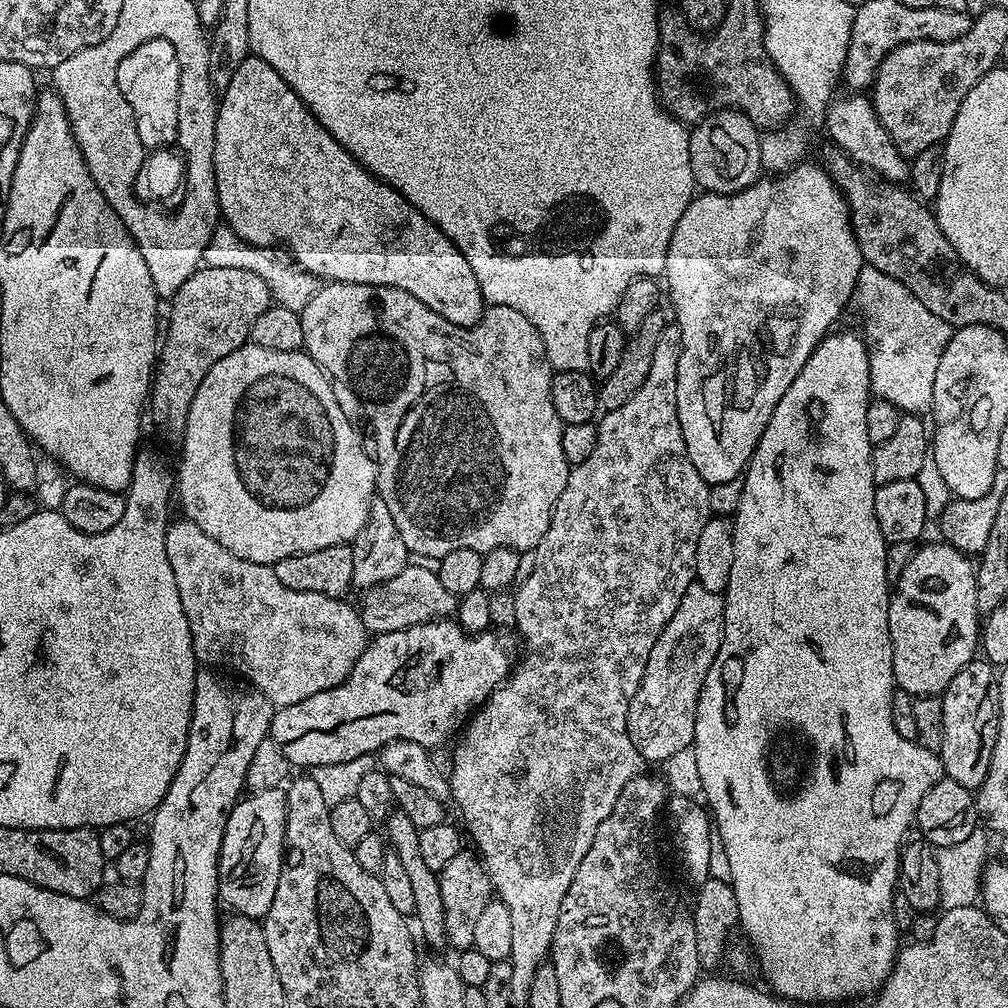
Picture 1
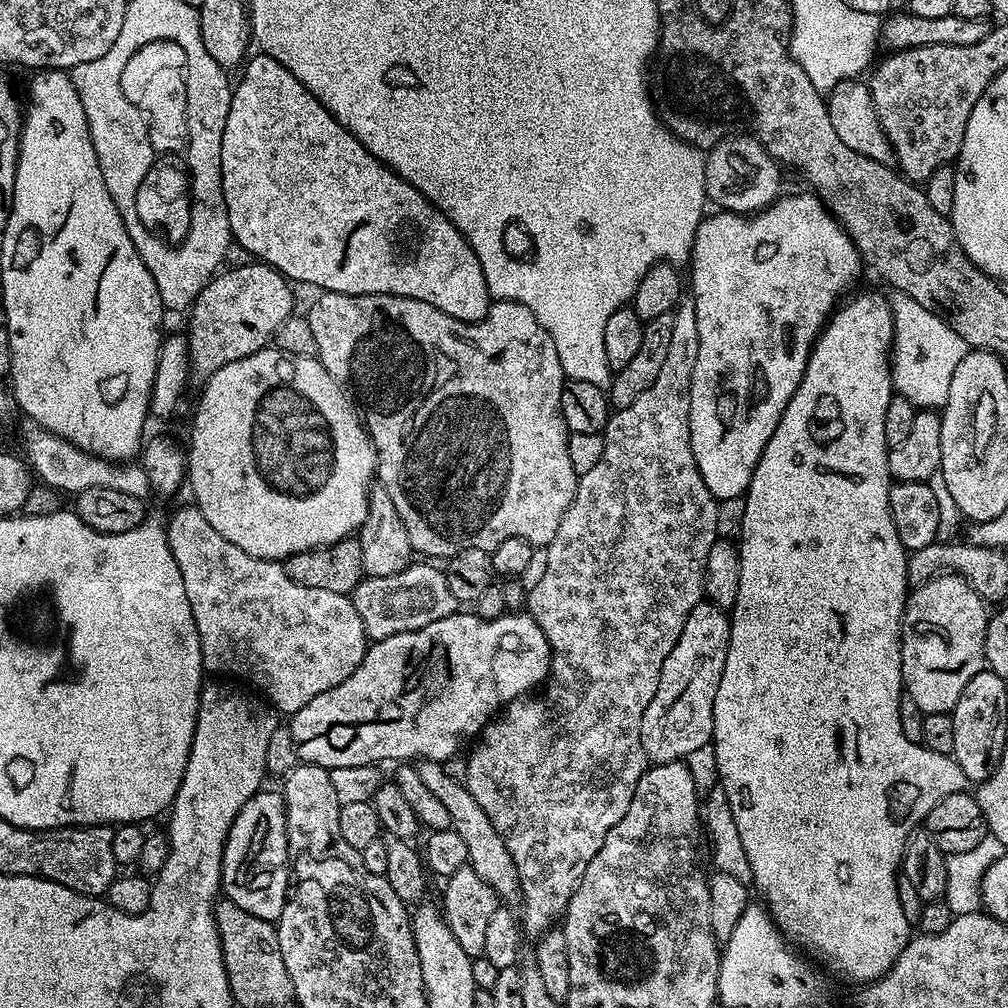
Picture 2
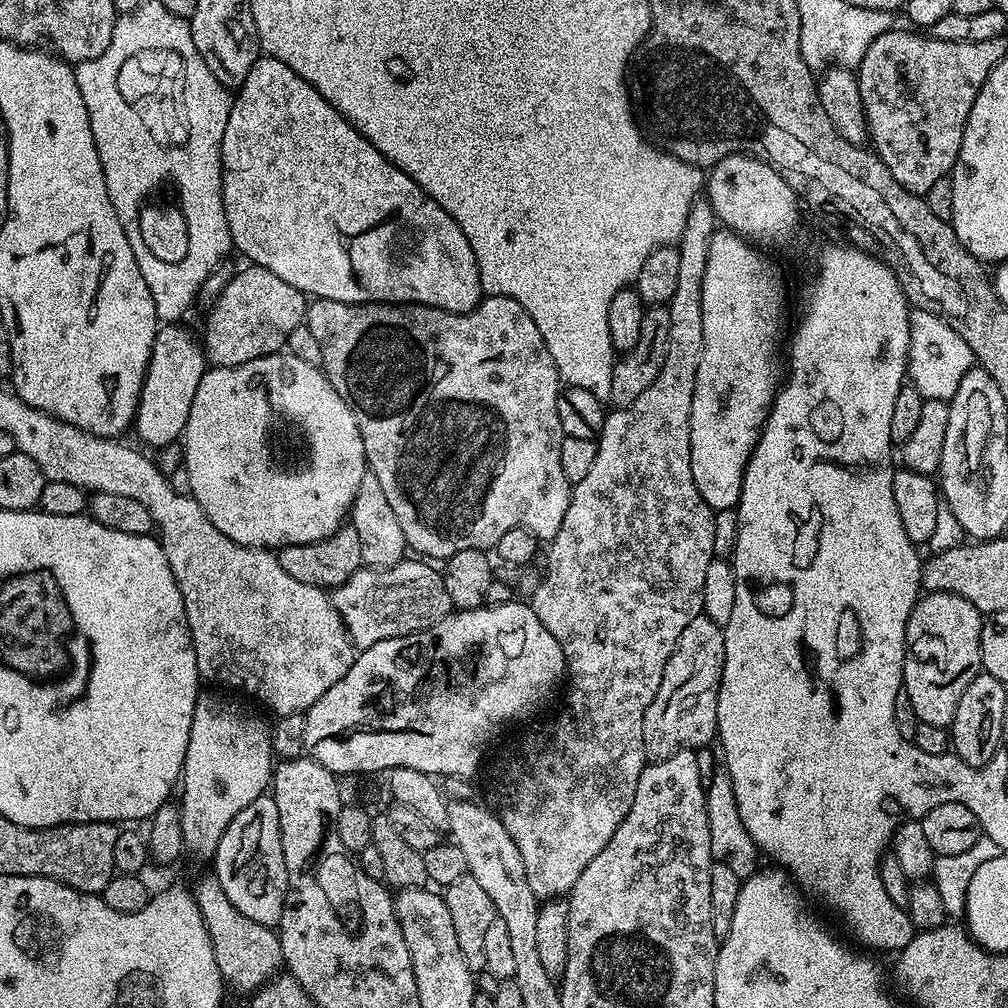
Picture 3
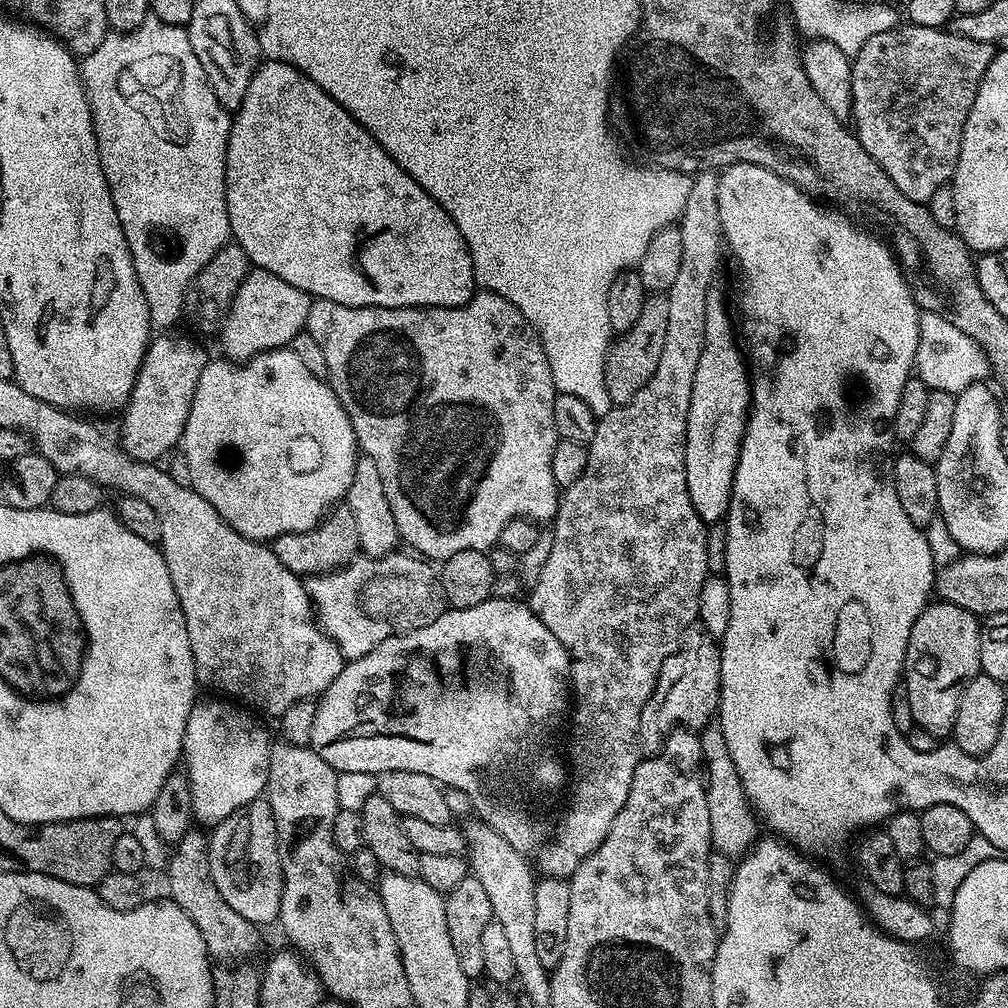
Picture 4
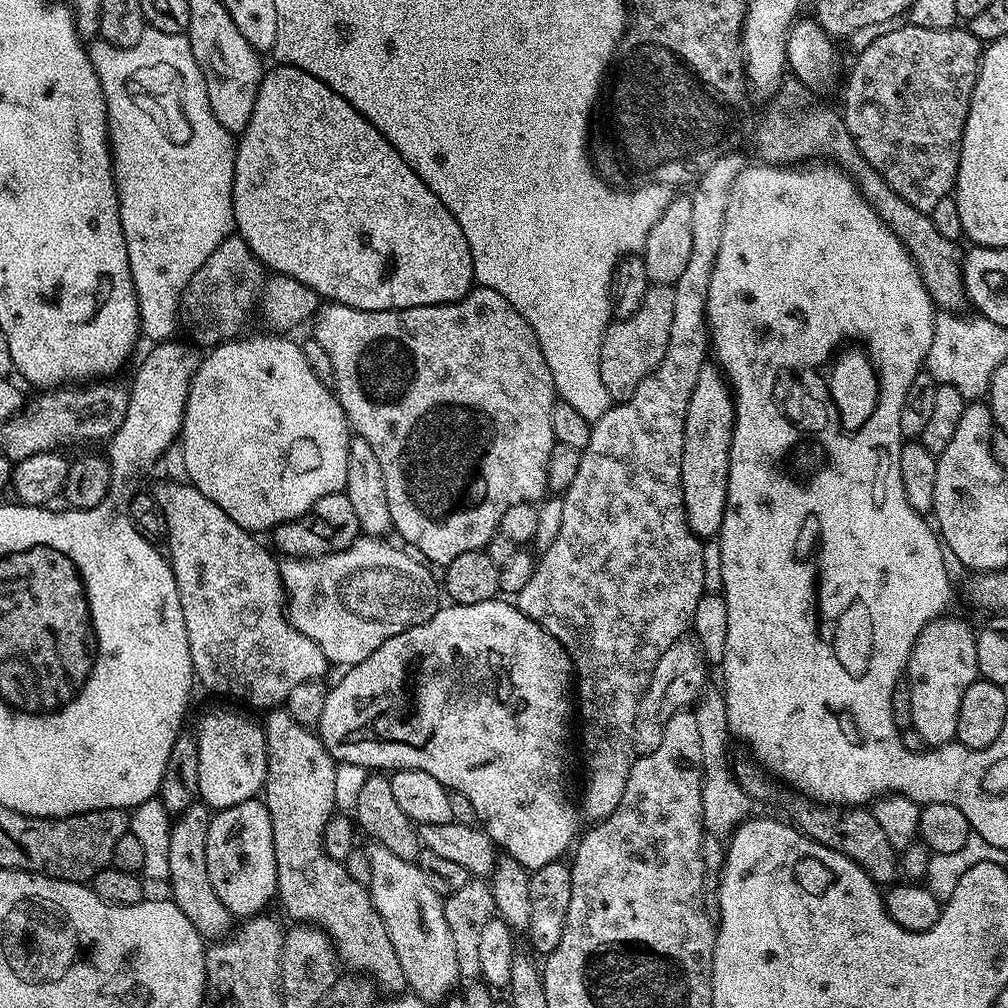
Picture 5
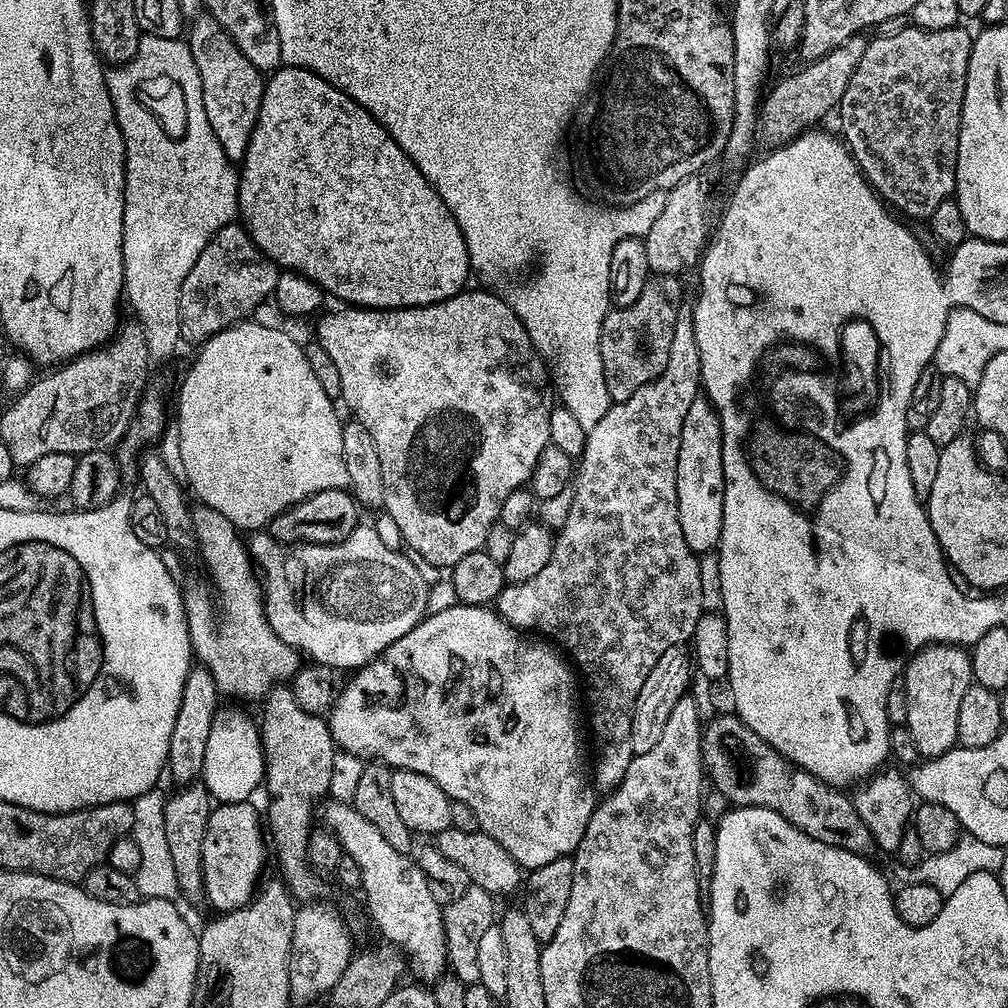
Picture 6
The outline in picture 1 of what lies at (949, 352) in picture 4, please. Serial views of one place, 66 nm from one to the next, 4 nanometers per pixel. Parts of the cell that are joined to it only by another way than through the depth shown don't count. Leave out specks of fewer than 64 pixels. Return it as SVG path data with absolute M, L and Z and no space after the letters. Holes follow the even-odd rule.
M861 272L858 288L862 296L864 292L862 335L868 345L872 392L879 399L889 400L901 413L931 413L938 400L940 363L954 340L952 325L930 314L905 284L885 272Z

